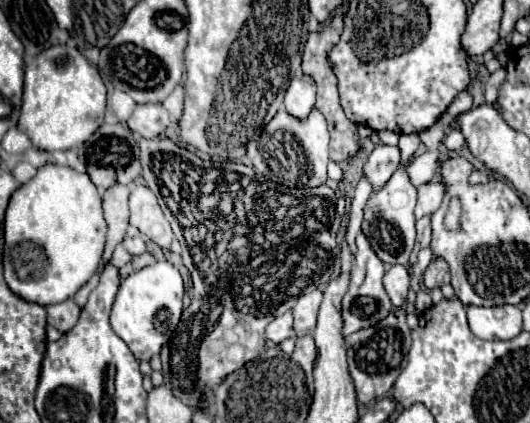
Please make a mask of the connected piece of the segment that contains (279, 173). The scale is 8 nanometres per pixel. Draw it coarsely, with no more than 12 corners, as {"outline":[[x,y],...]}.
{"outline":[[284,109],[262,129],[254,169],[284,187],[326,183],[318,109]]}

